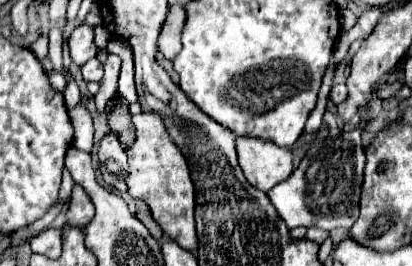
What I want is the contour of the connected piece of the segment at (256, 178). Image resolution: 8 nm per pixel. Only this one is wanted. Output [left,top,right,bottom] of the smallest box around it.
[236,137,292,191]

